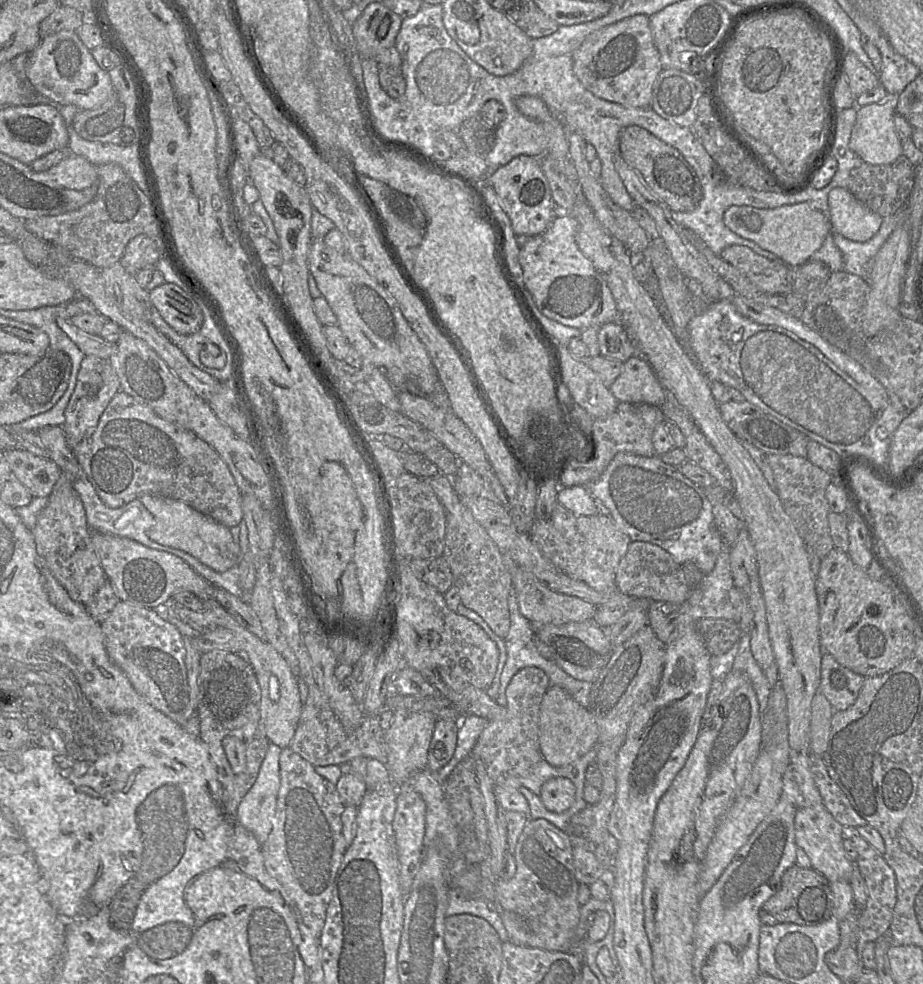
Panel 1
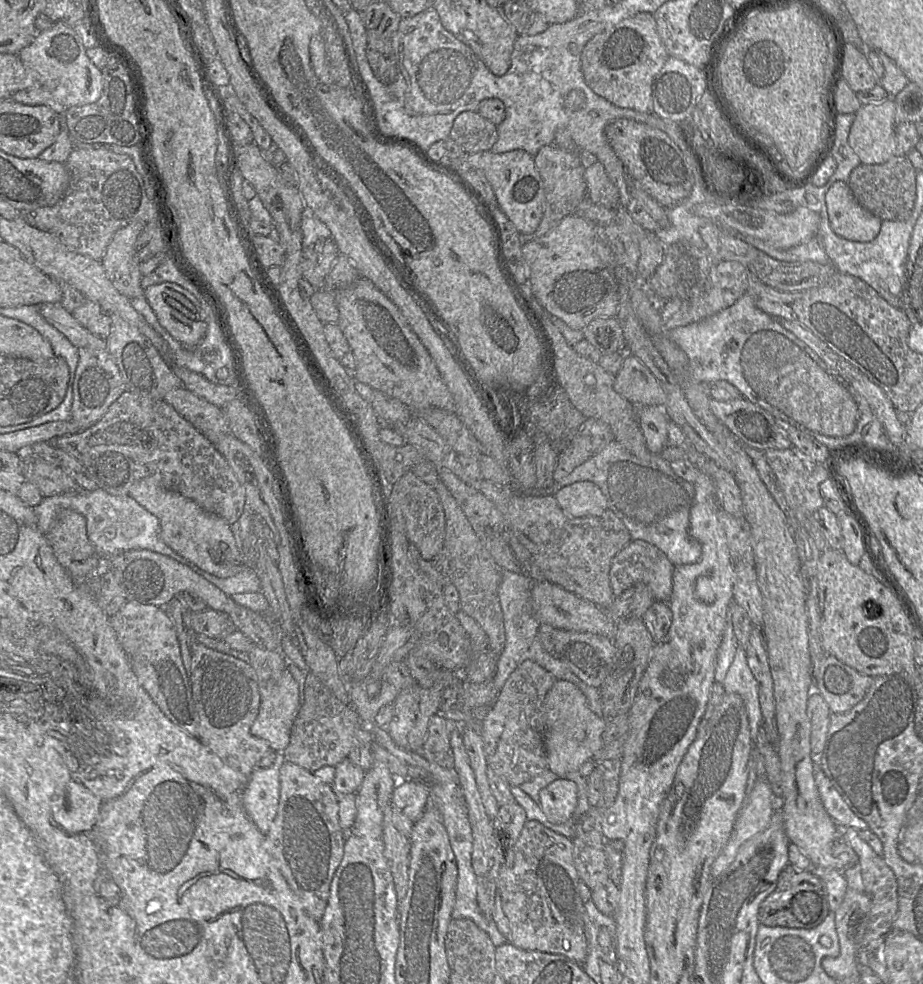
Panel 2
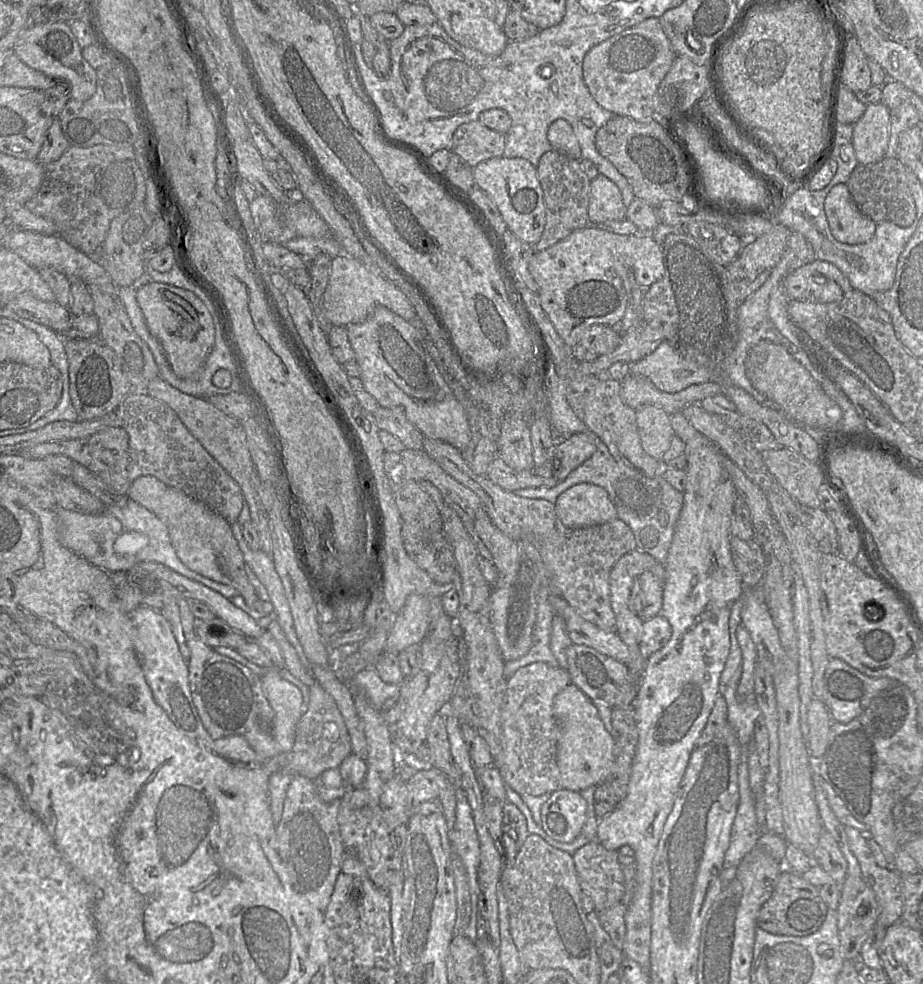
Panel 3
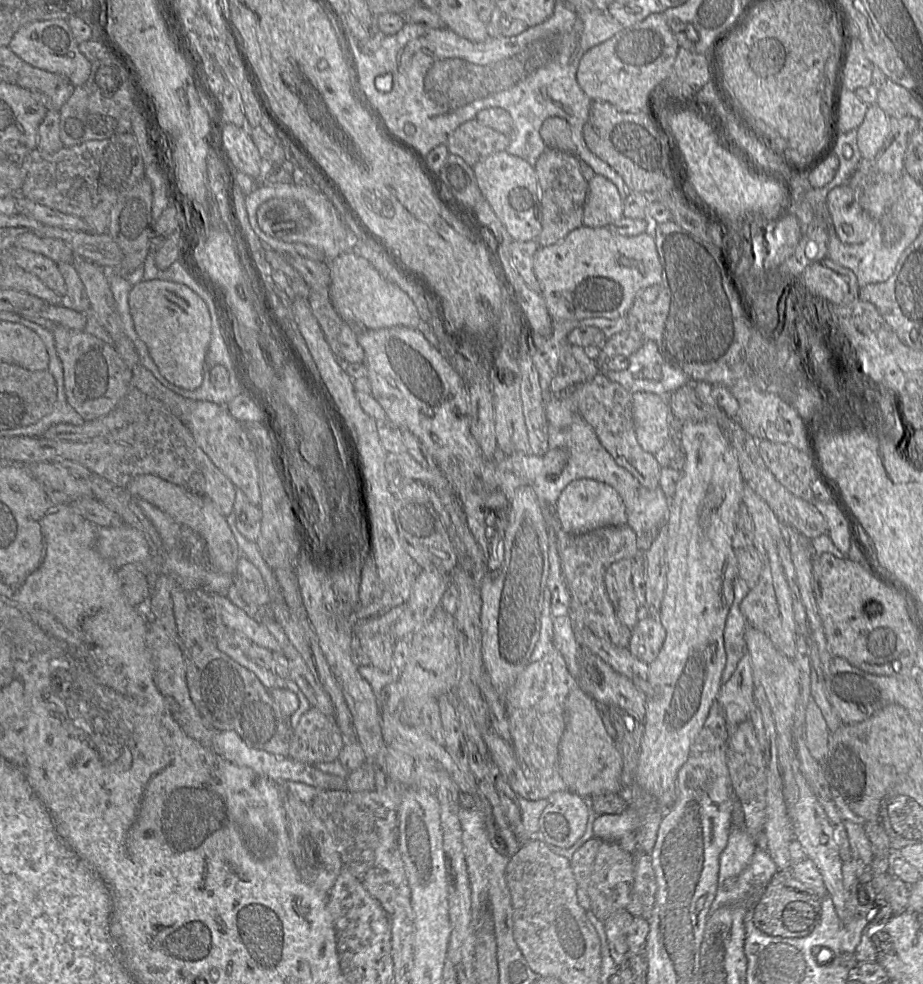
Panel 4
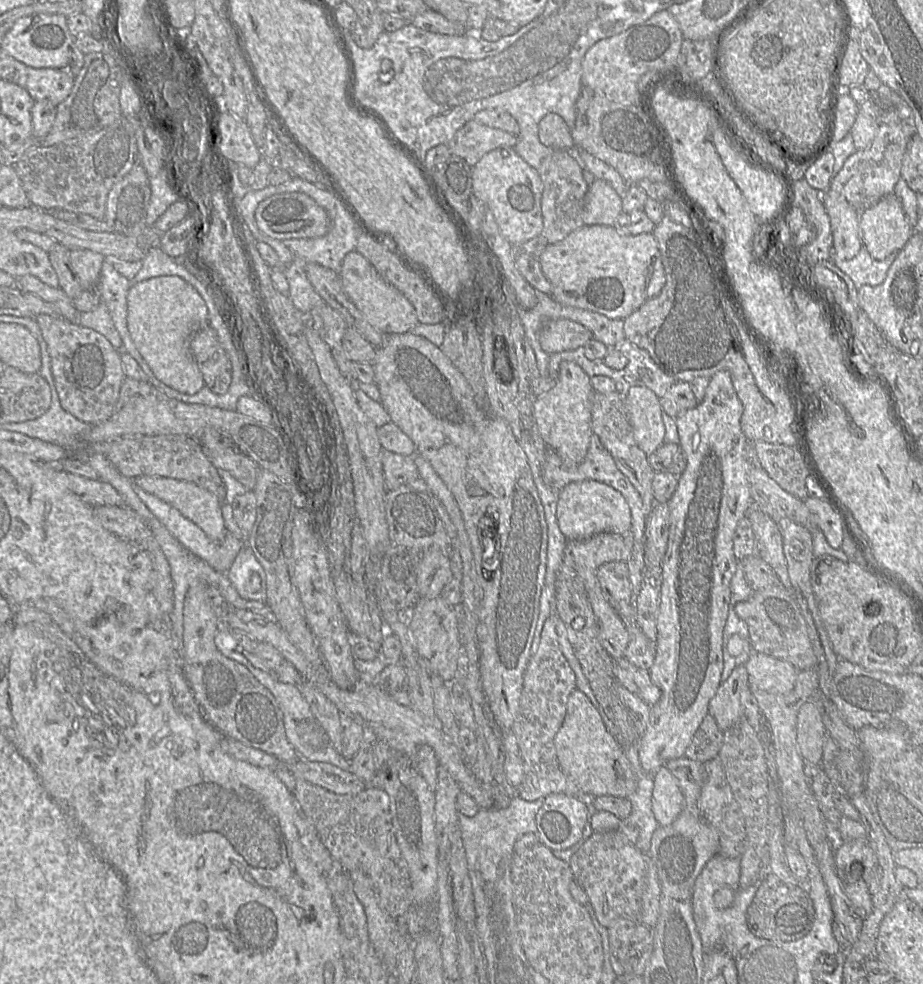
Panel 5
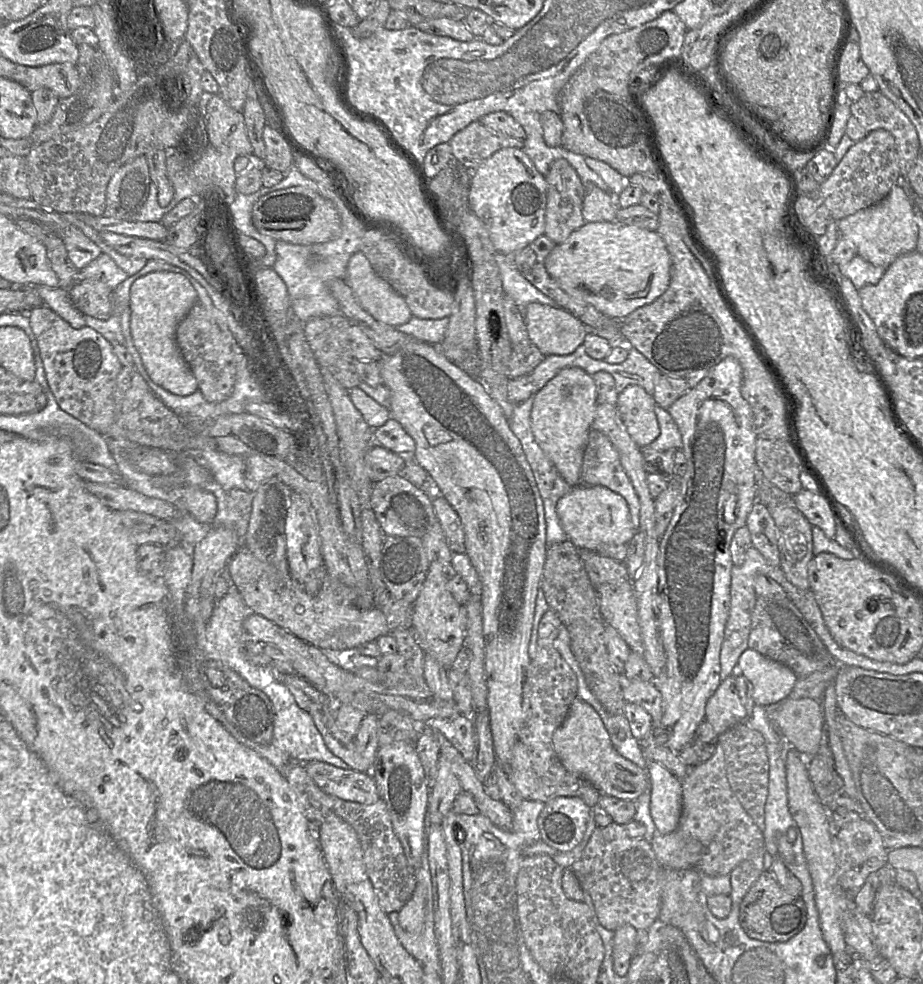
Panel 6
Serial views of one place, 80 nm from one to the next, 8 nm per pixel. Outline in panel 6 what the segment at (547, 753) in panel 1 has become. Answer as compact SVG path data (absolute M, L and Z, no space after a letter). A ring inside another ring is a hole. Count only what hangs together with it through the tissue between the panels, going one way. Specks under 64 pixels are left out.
M579 696L573 700L568 716L553 735L554 750L563 766L571 773L592 783L602 794L635 801L650 789L648 771L621 756L597 711Z

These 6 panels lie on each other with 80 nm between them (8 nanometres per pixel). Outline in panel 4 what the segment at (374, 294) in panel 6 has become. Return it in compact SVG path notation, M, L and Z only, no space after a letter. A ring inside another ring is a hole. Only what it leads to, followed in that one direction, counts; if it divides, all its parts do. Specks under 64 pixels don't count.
M346 250L331 262L329 295L340 314L355 318L368 329L404 326L416 329L420 316L412 299L396 284L386 280L365 258Z

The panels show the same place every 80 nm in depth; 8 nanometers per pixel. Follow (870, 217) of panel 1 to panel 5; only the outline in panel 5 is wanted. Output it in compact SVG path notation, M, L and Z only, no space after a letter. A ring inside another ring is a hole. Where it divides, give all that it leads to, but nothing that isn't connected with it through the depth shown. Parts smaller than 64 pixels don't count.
M828 189L823 202L830 217L833 235L833 253L841 259L852 259L862 247L859 214L838 192Z

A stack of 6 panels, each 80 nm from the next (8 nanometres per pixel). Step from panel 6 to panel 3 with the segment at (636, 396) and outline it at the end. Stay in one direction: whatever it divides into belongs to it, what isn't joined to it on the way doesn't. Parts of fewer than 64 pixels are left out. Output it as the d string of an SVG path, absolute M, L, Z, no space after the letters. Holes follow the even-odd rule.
M652 405L641 406L635 411L643 450L652 457L661 458L674 436L671 415Z

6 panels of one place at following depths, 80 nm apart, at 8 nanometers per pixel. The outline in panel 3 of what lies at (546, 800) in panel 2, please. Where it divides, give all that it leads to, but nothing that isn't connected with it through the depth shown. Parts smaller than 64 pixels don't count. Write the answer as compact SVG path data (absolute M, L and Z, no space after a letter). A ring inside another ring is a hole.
M561 788L551 793L541 807L541 826L551 839L572 842L587 819L587 803L580 792Z

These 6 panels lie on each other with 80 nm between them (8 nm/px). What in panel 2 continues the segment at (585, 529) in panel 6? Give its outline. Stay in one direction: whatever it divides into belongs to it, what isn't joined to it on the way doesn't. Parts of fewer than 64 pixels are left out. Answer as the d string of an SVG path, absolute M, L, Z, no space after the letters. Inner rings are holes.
M588 481L561 488L555 493L555 498L570 517L601 516L608 510L607 499L600 488Z

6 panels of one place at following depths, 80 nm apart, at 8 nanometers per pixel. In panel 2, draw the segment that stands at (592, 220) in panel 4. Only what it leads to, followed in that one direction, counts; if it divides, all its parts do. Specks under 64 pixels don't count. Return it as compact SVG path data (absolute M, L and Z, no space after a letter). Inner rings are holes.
M598 160L584 170L584 180L587 196L593 203L601 204L609 209L616 209L620 205L619 191Z

